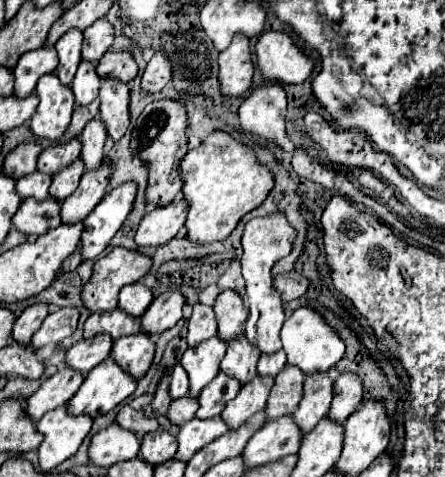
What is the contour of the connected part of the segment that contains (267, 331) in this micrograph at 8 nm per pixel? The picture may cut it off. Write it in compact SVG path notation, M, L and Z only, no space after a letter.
M279 211L279 213L269 213L265 217L255 217L255 219L247 221L243 237L241 237L241 245L245 251L241 257L241 267L243 267L243 277L247 283L247 305L249 305L245 335L253 345L259 347L261 353L275 353L277 349L281 349L279 331L283 327L285 315L283 315L281 295L273 285L271 269L279 259L283 259L291 253L293 241L297 237L295 231L297 229L293 225L289 225L283 211Z

